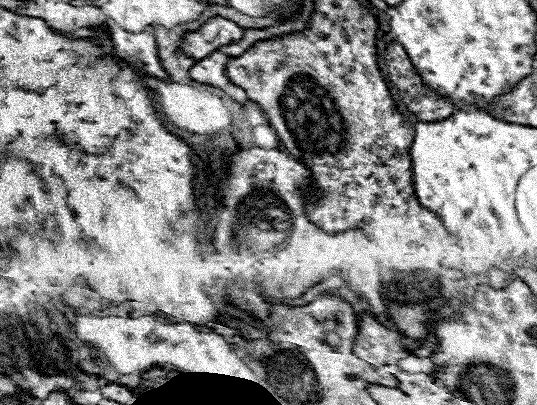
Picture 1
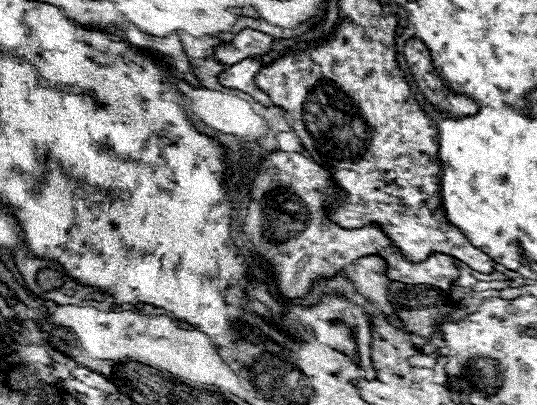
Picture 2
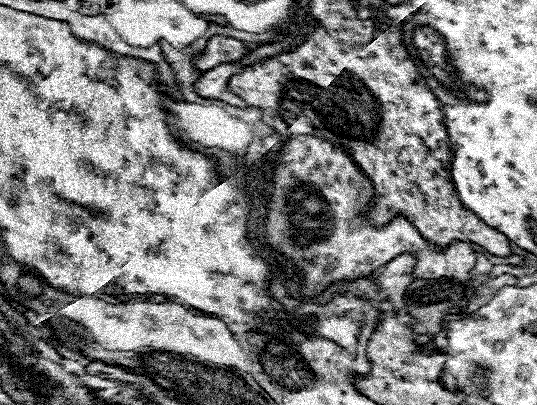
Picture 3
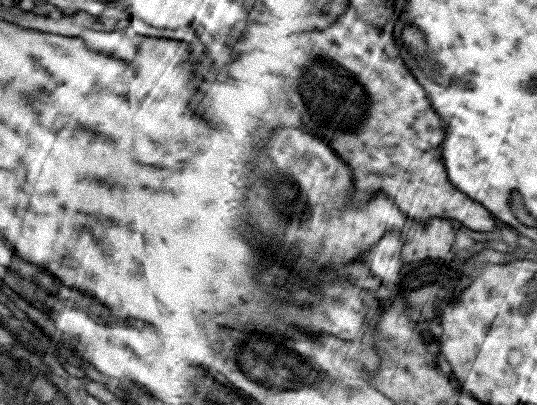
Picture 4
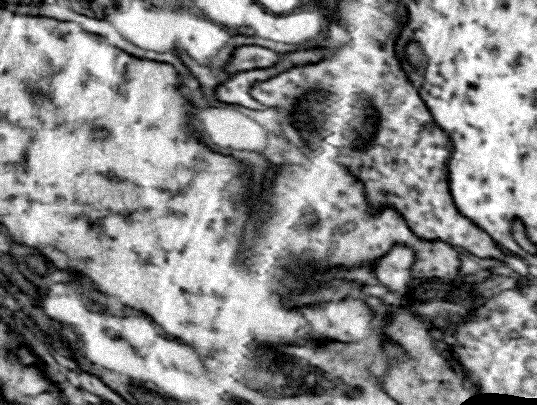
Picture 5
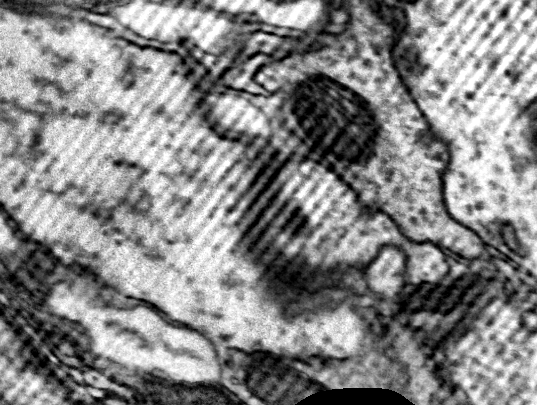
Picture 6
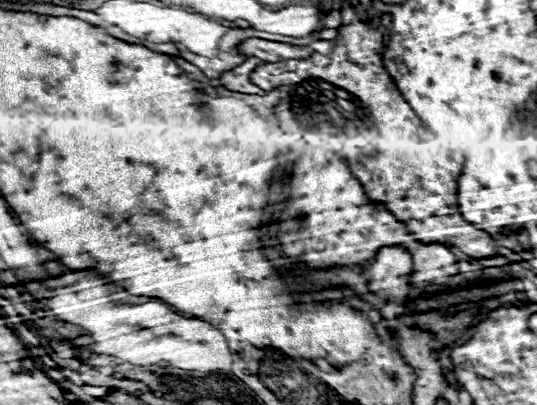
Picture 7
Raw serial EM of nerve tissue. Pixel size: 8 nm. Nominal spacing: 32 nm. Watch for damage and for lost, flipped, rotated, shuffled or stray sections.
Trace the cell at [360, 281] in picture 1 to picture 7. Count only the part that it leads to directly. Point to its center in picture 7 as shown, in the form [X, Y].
[389, 276]

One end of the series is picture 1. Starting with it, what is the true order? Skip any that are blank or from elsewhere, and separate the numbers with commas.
1, 2, 3, 4, 5, 6, 7

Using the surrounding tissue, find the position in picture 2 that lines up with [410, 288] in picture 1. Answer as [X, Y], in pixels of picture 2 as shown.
[416, 296]

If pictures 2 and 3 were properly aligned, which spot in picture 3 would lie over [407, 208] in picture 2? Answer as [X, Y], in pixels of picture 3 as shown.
[426, 195]

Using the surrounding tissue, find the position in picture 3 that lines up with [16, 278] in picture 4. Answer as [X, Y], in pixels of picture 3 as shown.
[3, 277]

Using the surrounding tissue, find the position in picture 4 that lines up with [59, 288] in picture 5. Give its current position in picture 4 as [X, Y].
[68, 303]

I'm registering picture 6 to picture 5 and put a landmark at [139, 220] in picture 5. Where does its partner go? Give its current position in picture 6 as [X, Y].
[145, 209]

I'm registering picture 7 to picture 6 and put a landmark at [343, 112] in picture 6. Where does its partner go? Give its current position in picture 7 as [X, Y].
[338, 109]

